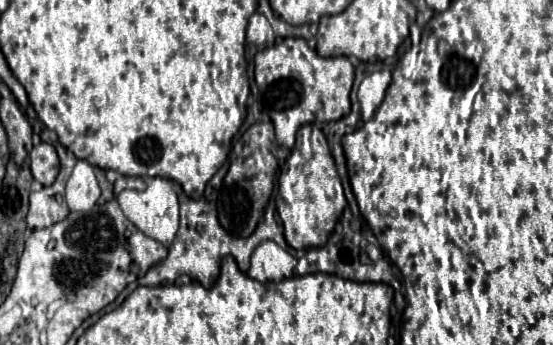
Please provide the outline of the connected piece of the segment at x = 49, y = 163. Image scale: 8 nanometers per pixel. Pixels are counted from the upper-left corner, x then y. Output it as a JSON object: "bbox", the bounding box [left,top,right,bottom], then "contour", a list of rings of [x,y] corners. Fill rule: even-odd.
{"bbox":[30,143,60,185],"contour":[[[48,143],[36,145],[30,151],[30,171],[38,183],[52,185],[60,171],[60,161],[56,155],[56,149]]]}

